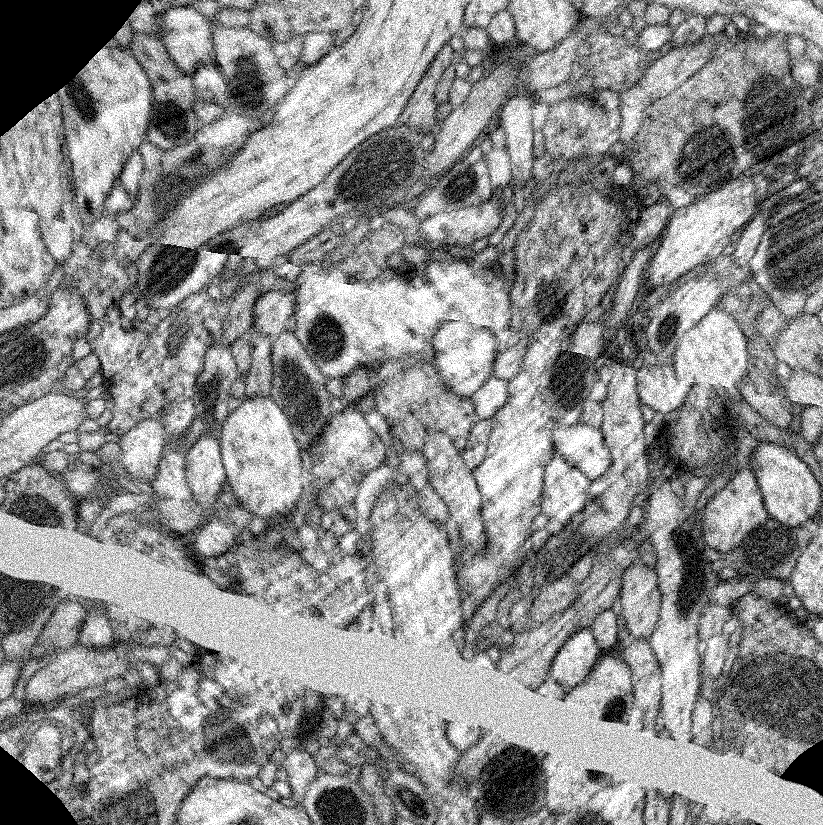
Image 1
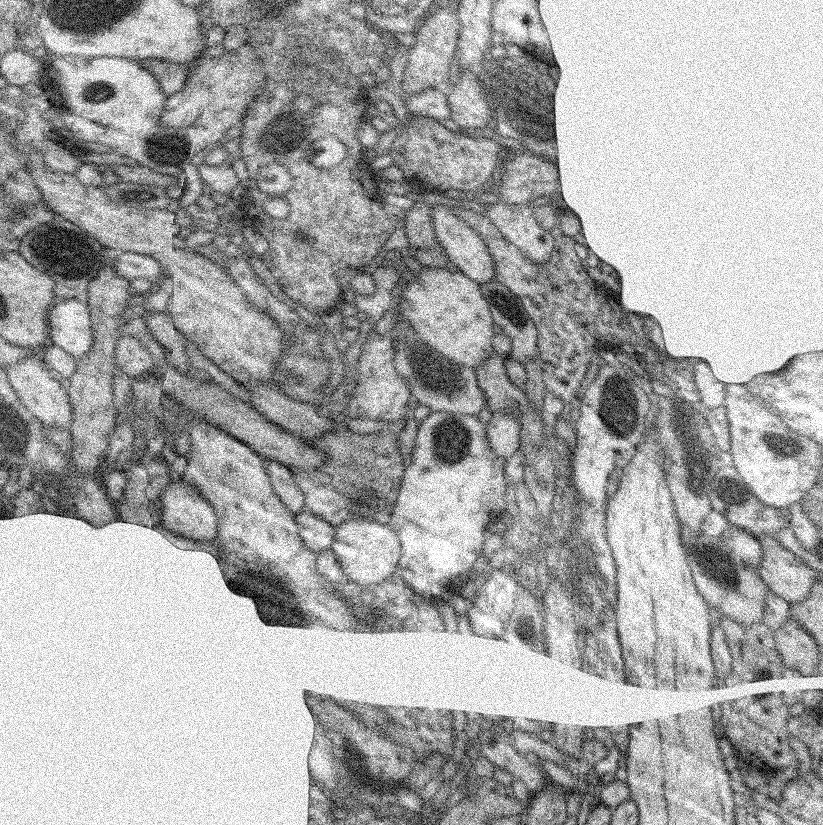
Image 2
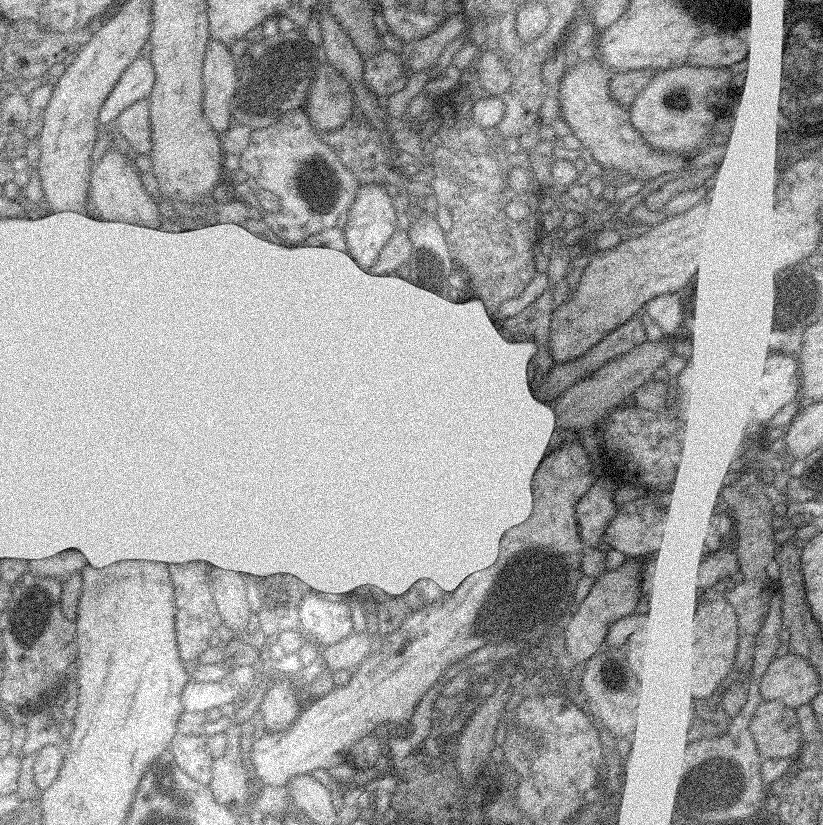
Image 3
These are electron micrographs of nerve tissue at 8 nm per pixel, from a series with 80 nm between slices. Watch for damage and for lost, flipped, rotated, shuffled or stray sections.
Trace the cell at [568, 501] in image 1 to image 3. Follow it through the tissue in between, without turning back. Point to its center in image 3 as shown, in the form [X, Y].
[595, 508]

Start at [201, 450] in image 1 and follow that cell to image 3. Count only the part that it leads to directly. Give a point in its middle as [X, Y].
[374, 217]

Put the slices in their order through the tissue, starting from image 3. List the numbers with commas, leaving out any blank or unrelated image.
3, 2, 1

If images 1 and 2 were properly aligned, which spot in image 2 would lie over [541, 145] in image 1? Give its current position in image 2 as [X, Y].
[500, 780]

